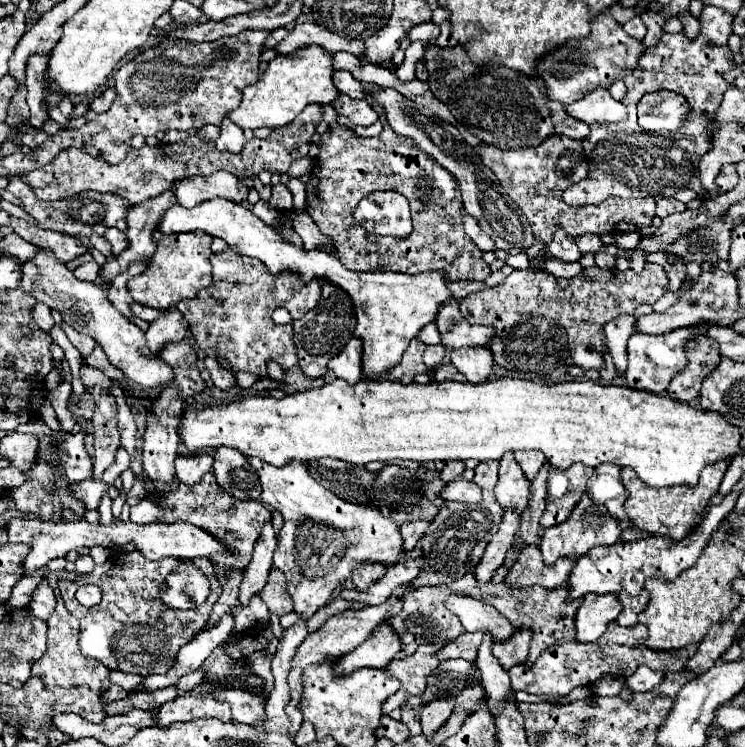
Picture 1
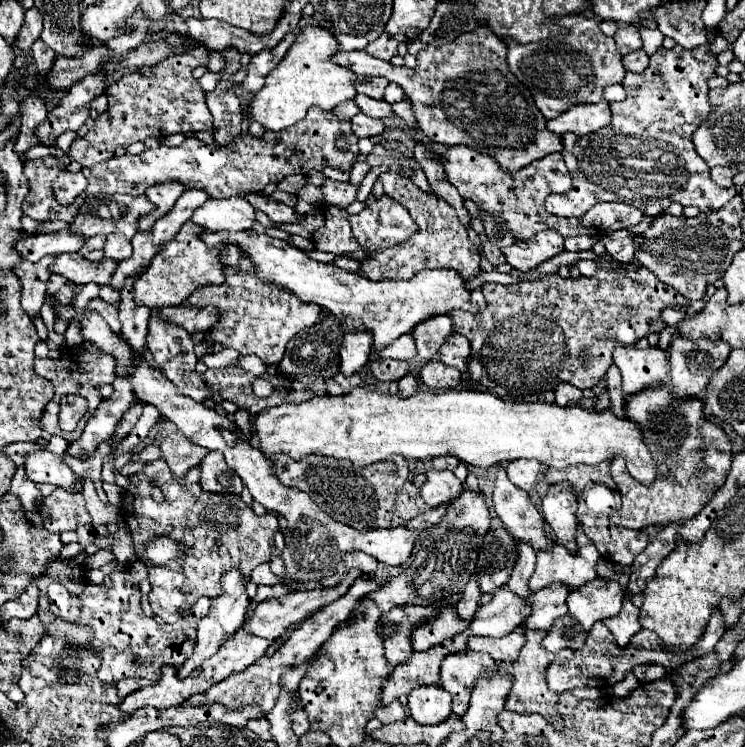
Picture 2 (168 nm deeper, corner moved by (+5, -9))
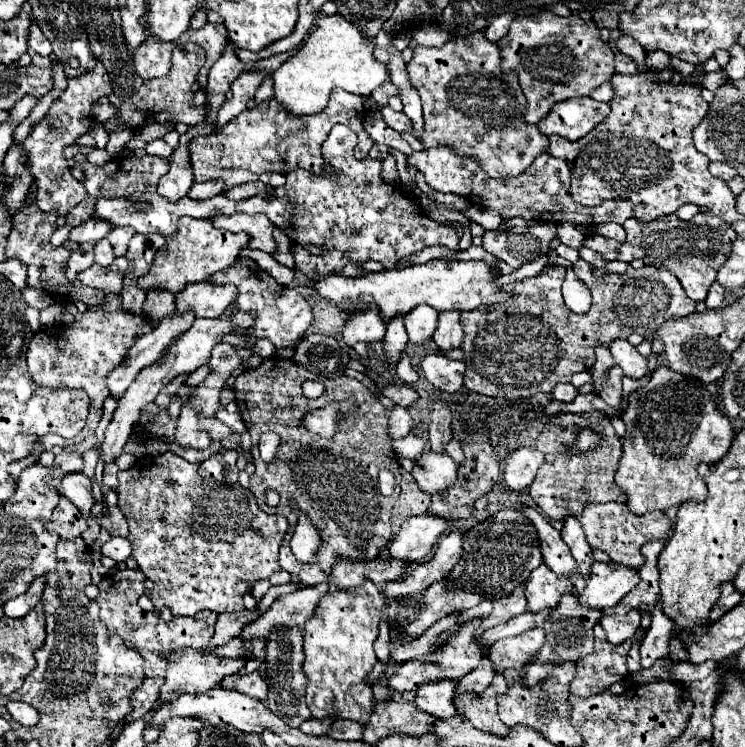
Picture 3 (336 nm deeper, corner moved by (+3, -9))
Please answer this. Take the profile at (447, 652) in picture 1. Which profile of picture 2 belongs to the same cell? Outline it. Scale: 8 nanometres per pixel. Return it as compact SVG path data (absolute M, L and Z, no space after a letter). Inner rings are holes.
M460 652L446 656L442 662L440 684L452 696L452 710L456 716L464 716L470 704L470 692L480 676L488 674L496 668L496 662L480 652Z

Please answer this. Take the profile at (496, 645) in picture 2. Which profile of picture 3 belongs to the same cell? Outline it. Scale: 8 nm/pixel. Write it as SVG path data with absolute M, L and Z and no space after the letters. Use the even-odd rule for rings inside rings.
M532 628L520 636L494 642L492 648L488 648L484 660L492 662L500 670L506 668L520 670L524 664L534 660L534 654L542 648L542 644L544 644L544 630Z

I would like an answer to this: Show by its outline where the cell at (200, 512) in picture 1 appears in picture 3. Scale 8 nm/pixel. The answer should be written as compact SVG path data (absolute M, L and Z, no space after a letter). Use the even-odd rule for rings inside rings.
M172 452L136 460L130 470L118 472L118 480L118 508L128 520L132 558L146 578L154 582L150 600L156 612L162 608L170 608L174 616L192 616L200 610L238 612L244 608L244 594L250 592L258 580L270 578L280 570L278 548L288 530L288 520L262 512L254 494L240 484L202 480L198 476L198 464L190 464Z

